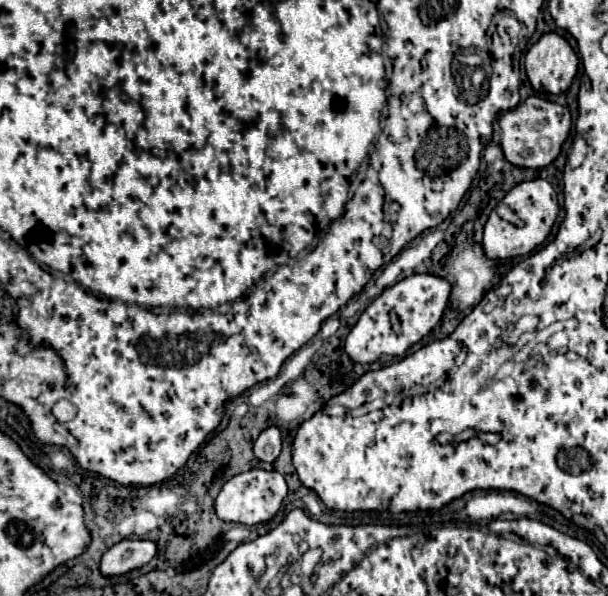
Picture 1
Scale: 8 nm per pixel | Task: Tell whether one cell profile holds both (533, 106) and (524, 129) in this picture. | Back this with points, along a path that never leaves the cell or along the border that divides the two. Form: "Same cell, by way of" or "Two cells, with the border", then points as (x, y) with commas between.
Same cell, by way of (531, 118)

